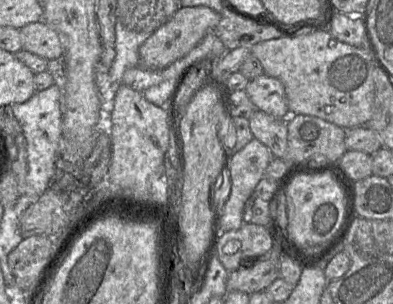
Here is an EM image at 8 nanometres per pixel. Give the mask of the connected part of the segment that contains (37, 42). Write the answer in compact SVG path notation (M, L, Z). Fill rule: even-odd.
M44 21L25 25L20 29L22 50L31 52L46 60L61 59L64 56L64 41Z

